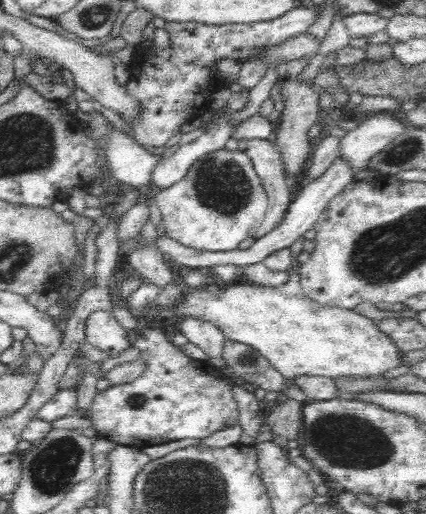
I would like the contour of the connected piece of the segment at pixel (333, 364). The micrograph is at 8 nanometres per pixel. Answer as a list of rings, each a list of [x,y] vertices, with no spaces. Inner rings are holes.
[[[300,237],[290,245],[290,256],[292,265],[288,267],[288,281],[276,287],[252,286],[252,283],[245,285],[234,284],[228,289],[219,290],[213,286],[186,290],[186,297],[179,301],[172,311],[178,316],[190,317],[199,315],[207,321],[215,323],[215,327],[221,329],[226,340],[234,340],[238,343],[245,343],[257,349],[281,374],[286,378],[286,387],[278,392],[278,397],[269,404],[270,410],[280,405],[289,397],[289,387],[292,380],[298,375],[312,377],[338,379],[339,377],[354,378],[381,378],[387,375],[390,369],[401,369],[406,365],[406,358],[399,350],[399,347],[380,328],[377,322],[367,316],[357,313],[354,310],[347,310],[342,307],[330,307],[316,303],[313,299],[303,294],[300,284],[300,261],[298,255],[302,251],[303,241]]]

